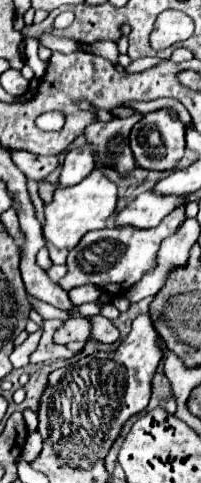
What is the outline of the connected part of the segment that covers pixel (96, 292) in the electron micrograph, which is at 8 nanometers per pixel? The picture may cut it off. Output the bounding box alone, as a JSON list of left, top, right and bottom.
[68,284,102,306]

